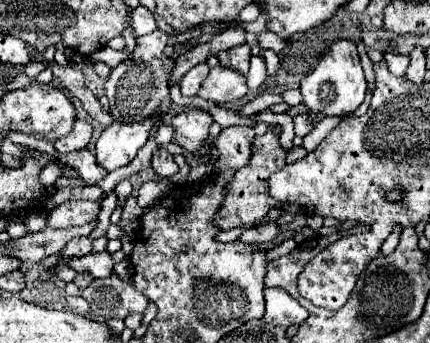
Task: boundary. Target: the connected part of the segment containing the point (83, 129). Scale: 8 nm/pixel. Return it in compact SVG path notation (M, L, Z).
M76 120L74 126L72 126L72 130L70 130L70 134L58 138L54 142L54 148L58 152L62 152L62 154L76 152L76 150L86 148L88 142L90 142L90 138L92 138L92 126L88 122L84 122L84 120Z

